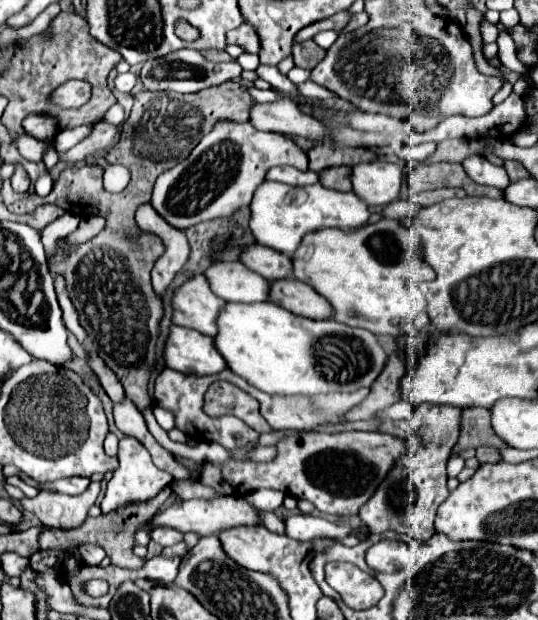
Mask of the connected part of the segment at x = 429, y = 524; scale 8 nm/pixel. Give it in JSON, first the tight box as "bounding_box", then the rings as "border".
{"bounding_box":[360,404,460,542],"border":[[[420,404],[416,406],[416,412],[410,420],[386,420],[378,426],[378,430],[404,440],[412,440],[414,444],[410,444],[408,452],[396,460],[380,488],[376,488],[376,494],[372,494],[372,498],[360,508],[360,518],[374,534],[394,530],[424,542],[434,536],[436,510],[448,498],[446,462],[460,436],[460,408]]]}

